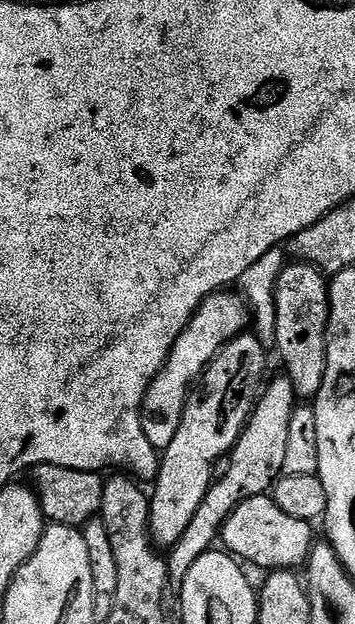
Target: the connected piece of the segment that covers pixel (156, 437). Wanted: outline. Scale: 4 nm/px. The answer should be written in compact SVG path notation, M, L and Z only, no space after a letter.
M226 289L208 295L201 303L201 308L191 317L187 329L179 333L179 341L169 350L163 369L151 381L145 394L145 404L141 406L141 424L143 433L147 433L147 441L158 449L164 449L175 441L175 433L179 433L179 421L183 421L183 409L189 400L189 392L193 390L198 379L205 374L209 363L224 349L227 344L250 326L251 312L240 294Z

